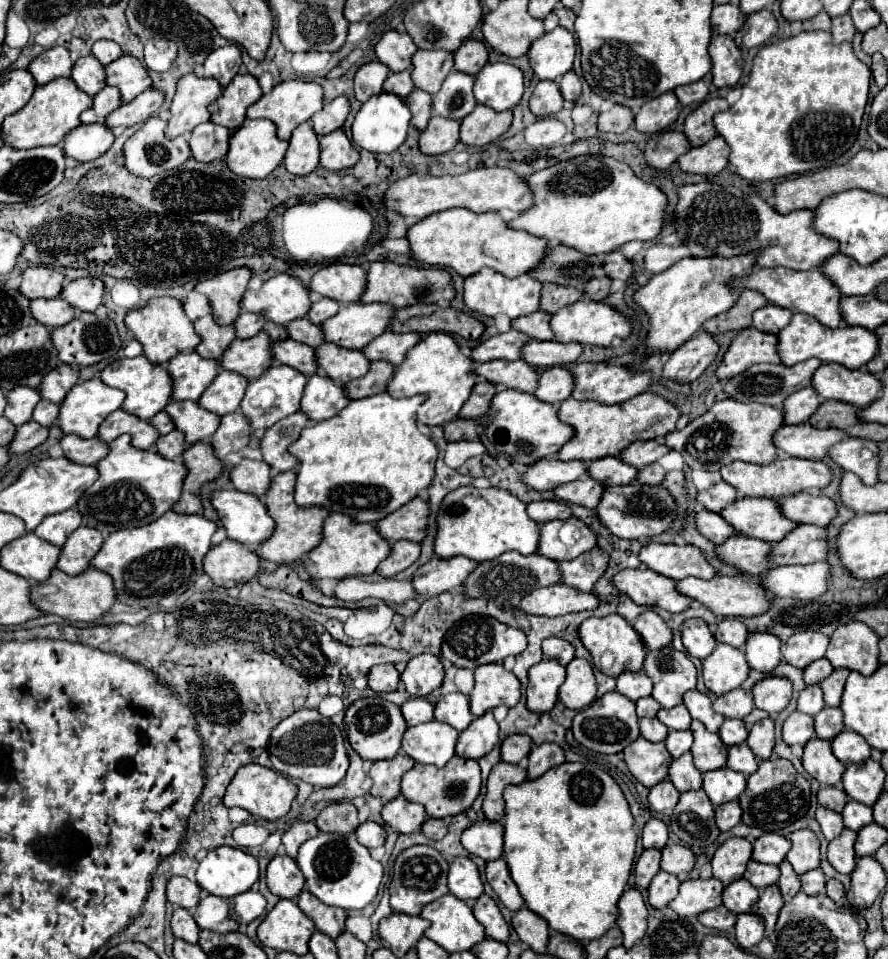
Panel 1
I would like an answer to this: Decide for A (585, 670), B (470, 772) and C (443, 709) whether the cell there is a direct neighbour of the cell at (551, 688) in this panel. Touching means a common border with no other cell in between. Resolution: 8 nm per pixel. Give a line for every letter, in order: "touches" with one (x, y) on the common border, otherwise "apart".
A: touches (560, 684)
B: apart
C: apart

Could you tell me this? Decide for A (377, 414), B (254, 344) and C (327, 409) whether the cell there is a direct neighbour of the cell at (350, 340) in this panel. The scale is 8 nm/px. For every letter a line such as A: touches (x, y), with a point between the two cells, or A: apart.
A: apart
B: apart
C: apart

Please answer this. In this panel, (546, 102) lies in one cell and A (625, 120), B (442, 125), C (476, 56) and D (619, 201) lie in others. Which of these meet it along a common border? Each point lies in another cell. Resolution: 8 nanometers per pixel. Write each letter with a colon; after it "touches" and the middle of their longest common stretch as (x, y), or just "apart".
A: apart
B: apart
C: apart
D: apart

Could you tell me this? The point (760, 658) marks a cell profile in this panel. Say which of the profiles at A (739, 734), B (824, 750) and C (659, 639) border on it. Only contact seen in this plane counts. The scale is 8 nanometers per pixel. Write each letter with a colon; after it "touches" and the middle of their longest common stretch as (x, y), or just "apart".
A: apart
B: apart
C: apart

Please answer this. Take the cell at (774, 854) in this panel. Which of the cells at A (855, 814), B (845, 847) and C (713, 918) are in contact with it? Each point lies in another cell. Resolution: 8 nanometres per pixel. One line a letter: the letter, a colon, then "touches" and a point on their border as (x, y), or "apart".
A: apart
B: apart
C: apart

